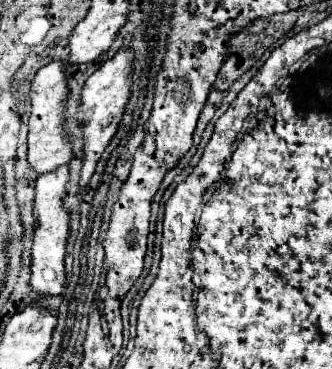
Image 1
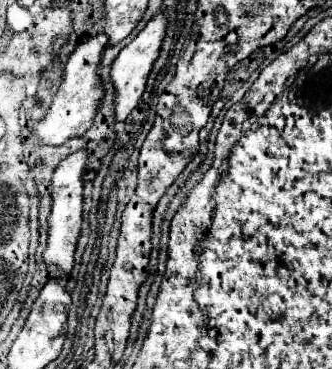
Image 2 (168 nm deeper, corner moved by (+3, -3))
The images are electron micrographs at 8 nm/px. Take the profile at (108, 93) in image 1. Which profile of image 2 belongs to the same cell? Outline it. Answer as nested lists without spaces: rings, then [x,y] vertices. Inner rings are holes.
[[[161,13],[161,15],[155,15],[141,31],[139,35],[127,45],[121,49],[119,57],[115,59],[113,67],[111,67],[111,79],[115,83],[115,91],[117,91],[117,105],[115,105],[115,123],[123,123],[127,119],[127,115],[133,111],[133,107],[139,103],[143,91],[145,91],[145,85],[147,85],[147,79],[149,79],[149,73],[153,69],[153,63],[157,61],[159,57],[159,51],[161,51],[161,43],[165,39],[165,29],[167,29],[167,17]]]

